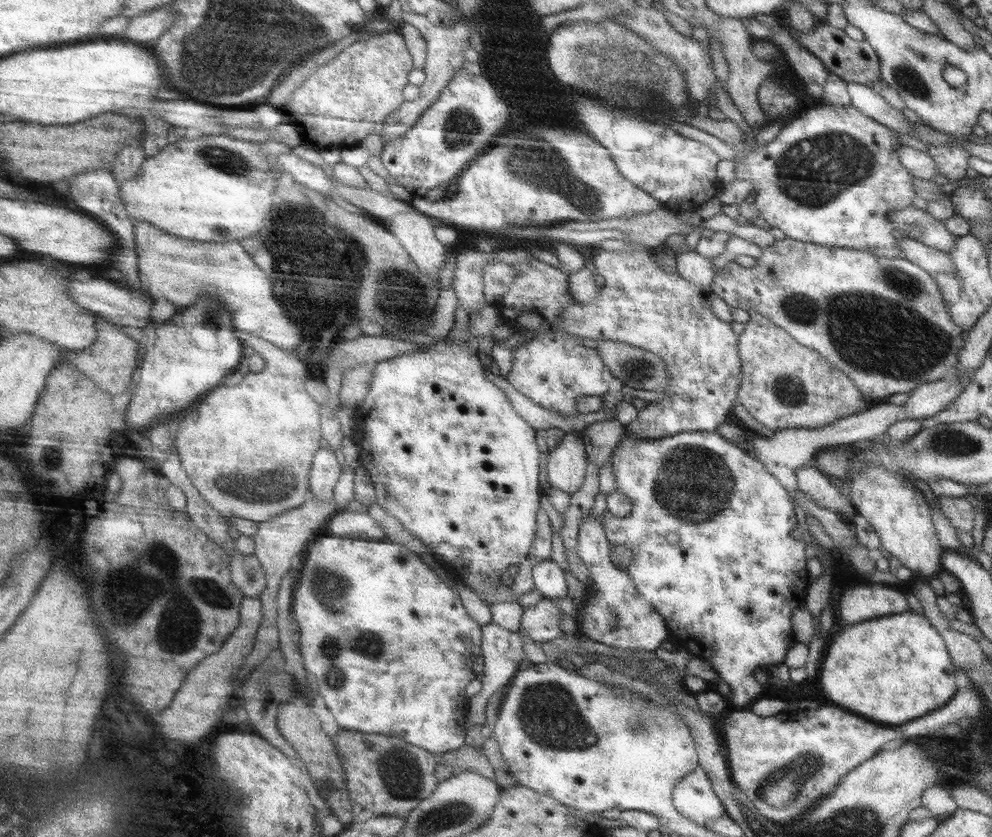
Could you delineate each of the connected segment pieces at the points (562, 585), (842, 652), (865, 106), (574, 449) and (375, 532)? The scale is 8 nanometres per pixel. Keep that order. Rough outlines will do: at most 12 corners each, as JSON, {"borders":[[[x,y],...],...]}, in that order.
{"borders":[[[554,560],[535,566],[537,588],[548,599],[570,597],[566,569]],[[915,611],[831,635],[824,694],[906,724],[962,677]],[[851,82],[850,105],[892,131],[913,134],[914,121],[870,86]],[[582,435],[549,454],[550,485],[573,496],[587,464]],[[349,509],[330,520],[332,535],[386,541],[387,530],[373,514]]]}

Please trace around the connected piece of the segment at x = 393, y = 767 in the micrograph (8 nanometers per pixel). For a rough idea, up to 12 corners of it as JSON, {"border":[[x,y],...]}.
{"border":[[344,729],[353,801],[409,815],[439,789],[439,755]]}

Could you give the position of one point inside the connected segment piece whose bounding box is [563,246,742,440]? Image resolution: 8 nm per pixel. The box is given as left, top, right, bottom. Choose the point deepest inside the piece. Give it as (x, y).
(642, 304)

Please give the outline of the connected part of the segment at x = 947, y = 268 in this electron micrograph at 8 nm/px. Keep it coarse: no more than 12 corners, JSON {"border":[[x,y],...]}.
{"border":[[901,238],[904,258],[930,274],[953,272],[949,256],[923,242]]}

